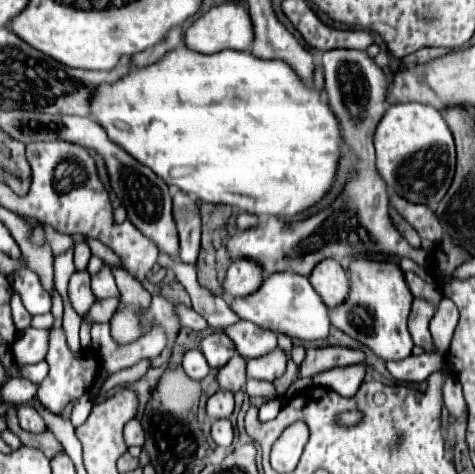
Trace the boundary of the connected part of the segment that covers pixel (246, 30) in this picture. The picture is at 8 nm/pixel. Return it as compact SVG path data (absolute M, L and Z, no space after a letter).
M221 4L211 8L207 14L197 18L185 34L185 44L191 50L197 50L201 54L215 54L221 50L249 50L253 44L253 24L247 8L243 4Z

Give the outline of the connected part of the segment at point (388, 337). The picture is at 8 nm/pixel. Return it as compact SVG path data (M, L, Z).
M353 260L351 266L349 266L349 278L351 278L349 298L337 310L335 308L331 310L331 324L335 328L339 328L341 332L345 332L347 336L351 336L351 338L359 340L361 344L365 344L375 356L379 356L385 362L407 358L413 350L413 340L411 340L409 330L407 330L407 320L409 320L409 312L411 312L411 304L413 304L413 294L407 286L399 266L391 264L391 262Z

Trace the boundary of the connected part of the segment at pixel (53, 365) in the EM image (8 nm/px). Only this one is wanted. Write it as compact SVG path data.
M59 328L59 330L51 330L51 334L49 334L49 350L47 350L47 358L45 360L49 364L49 374L41 382L37 398L41 400L41 404L45 404L47 410L61 412L61 404L67 404L73 398L83 396L91 388L91 384L93 384L93 380L97 376L99 358L97 358L95 352L81 352L79 356L73 356L69 352L69 348L67 348L63 328Z

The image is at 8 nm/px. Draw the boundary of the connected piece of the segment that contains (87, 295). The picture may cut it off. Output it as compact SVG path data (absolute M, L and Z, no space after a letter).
M75 272L69 280L69 288L67 288L67 294L69 294L69 302L71 306L75 308L75 312L81 316L81 320L87 318L89 314L89 308L93 306L95 302L95 296L89 288L89 272Z

